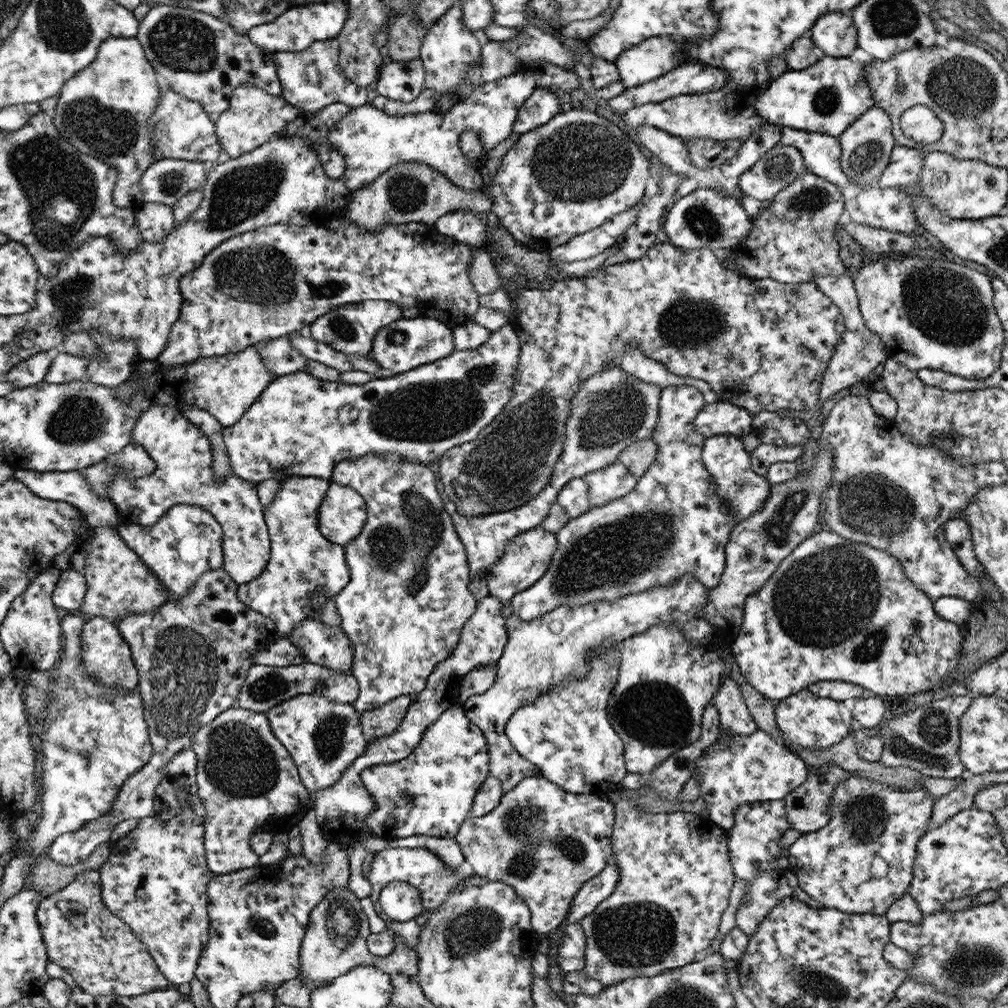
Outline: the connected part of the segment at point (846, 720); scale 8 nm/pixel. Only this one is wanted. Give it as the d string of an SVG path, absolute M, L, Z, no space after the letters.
M804 689L778 700L774 707L774 720L785 742L783 746L791 753L797 754L801 749L823 751L837 744L845 734L851 733L852 716L843 701L820 697Z

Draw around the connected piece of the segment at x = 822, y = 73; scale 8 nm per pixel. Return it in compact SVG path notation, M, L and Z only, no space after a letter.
M818 55L818 59L811 66L798 71L786 70L775 77L775 80L771 81L771 86L756 100L756 111L768 124L791 127L803 132L827 134L837 139L860 114L874 105L870 86L864 79L864 66L866 63L854 61L849 57Z

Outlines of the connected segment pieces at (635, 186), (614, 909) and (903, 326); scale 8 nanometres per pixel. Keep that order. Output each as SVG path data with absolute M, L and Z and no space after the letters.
M566 107L545 124L518 136L485 189L491 194L490 212L498 216L500 226L519 245L548 252L641 202L647 176L649 162L627 137L623 127L583 108Z
M621 788L619 800L614 804L615 820L613 830L610 834L610 843L611 854L613 854L613 860L615 860L614 865L617 866L619 873L618 886L606 899L603 899L589 915L584 916L579 921L586 936L585 966L582 969L586 972L588 977L602 982L603 987L611 986L619 981L632 979L638 976L657 976L670 969L693 963L695 961L695 954L703 954L711 940L715 938L719 918L721 918L721 912L723 912L725 906L727 906L727 896L729 896L729 890L731 890L731 884L733 884L733 874L731 874L732 866L729 866L730 858L727 858L728 848L725 848L725 834L723 834L723 830L719 830L719 827L704 815L679 811L672 813L643 812L639 810L639 807L636 805L636 794L636 788Z
M881 254L879 260L863 266L863 268L858 268L858 272L854 275L853 280L858 309L864 325L867 327L867 330L874 332L884 344L886 358L894 358L912 371L918 371L922 368L935 369L946 372L947 374L963 377L967 380L986 379L987 376L995 372L995 369L999 366L1001 349L1005 341L1004 332L992 305L991 278L985 276L985 274L981 274L981 272L977 272L977 270L971 270L971 268L966 268L961 265L959 261L953 262L931 257L906 257L905 254L895 254L892 256Z

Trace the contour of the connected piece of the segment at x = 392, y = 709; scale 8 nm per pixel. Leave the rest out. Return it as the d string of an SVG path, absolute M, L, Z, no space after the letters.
M401 695L397 699L382 704L379 708L360 713L362 732L367 742L391 734L401 724L412 699L412 696Z

